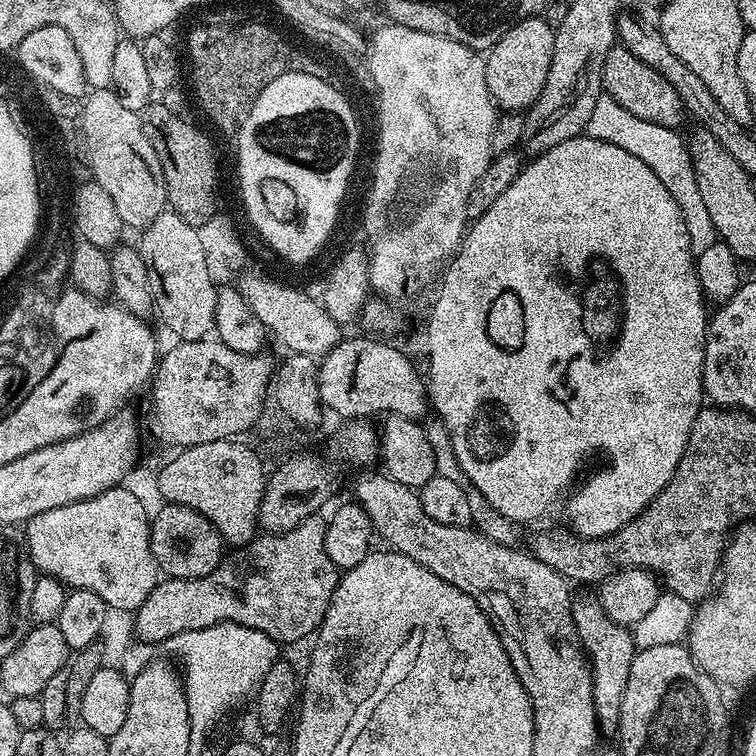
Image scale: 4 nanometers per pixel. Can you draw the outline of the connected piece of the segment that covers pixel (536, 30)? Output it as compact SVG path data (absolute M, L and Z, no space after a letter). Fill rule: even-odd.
M537 14L527 16L524 20L519 20L512 25L502 38L489 49L485 57L487 88L497 105L505 111L523 111L530 108L542 92L542 87L546 84L546 75L549 74L550 62L553 61L555 29L547 24L543 15Z

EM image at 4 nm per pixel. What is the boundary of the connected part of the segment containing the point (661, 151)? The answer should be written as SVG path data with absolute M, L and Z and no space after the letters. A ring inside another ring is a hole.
M602 94L594 104L593 113L584 132L595 140L610 142L619 149L633 154L634 157L641 158L642 162L654 171L658 180L666 186L666 190L669 190L670 196L682 210L693 257L697 258L718 240L716 227L711 221L710 214L707 213L702 194L699 193L697 174L694 173L687 141L682 140L679 131L637 118L630 113L630 110L620 106L612 96Z

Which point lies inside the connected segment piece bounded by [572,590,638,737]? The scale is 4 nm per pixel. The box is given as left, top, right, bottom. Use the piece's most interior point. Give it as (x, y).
(608, 645)

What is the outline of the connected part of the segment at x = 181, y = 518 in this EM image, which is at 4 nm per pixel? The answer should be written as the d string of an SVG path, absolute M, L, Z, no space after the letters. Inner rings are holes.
M165 503L151 517L150 546L157 569L174 580L193 580L210 574L226 555L226 545L218 530L198 510Z

